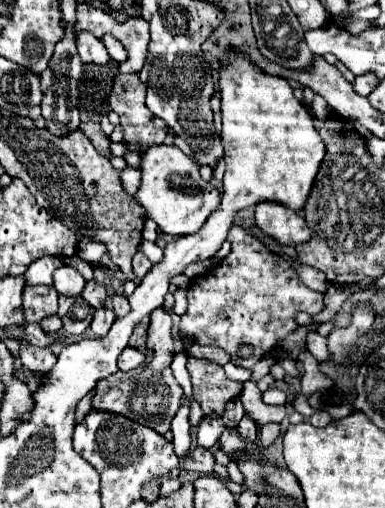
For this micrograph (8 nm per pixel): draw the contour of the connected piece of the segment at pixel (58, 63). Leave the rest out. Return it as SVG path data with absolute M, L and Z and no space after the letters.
M67 22L65 38L57 42L55 54L47 66L47 70L41 74L41 90L43 90L43 102L41 112L47 120L47 130L51 130L55 136L65 136L79 128L79 82L83 78L83 64L77 54L75 38L71 34L71 22Z

